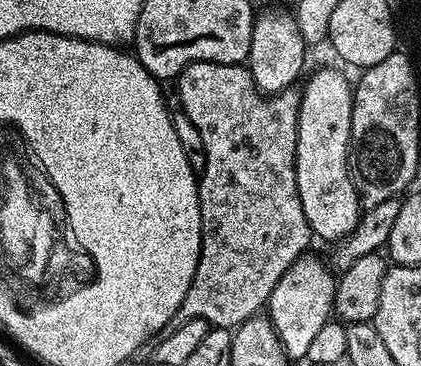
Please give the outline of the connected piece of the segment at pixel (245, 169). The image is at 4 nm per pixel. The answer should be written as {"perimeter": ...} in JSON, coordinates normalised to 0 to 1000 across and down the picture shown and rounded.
{"perimeter":[[[466,169],[418,210],[423,230],[423,273],[432,281],[430,314],[456,322],[466,355],[475,355],[475,377],[485,385],[489,459],[470,481],[470,538],[475,541],[475,607],[480,609],[480,669],[475,672],[475,716],[466,727],[466,749],[456,760],[456,781],[447,781],[447,803],[437,803],[437,825],[428,836],[418,872],[404,874],[385,893],[382,923],[401,923],[409,902],[425,885],[456,869],[492,874],[513,896],[558,899],[570,893],[589,869],[615,861],[639,833],[646,792],[656,792],[656,770],[675,760],[675,738],[703,716],[729,686],[741,658],[741,637],[732,617],[732,596],[722,596],[722,563],[713,563],[713,530],[703,519],[703,355],[708,352],[708,292],[717,276],[705,238],[677,240],[670,251],[625,257],[603,230],[591,183],[575,175],[515,175],[513,169]]]}

